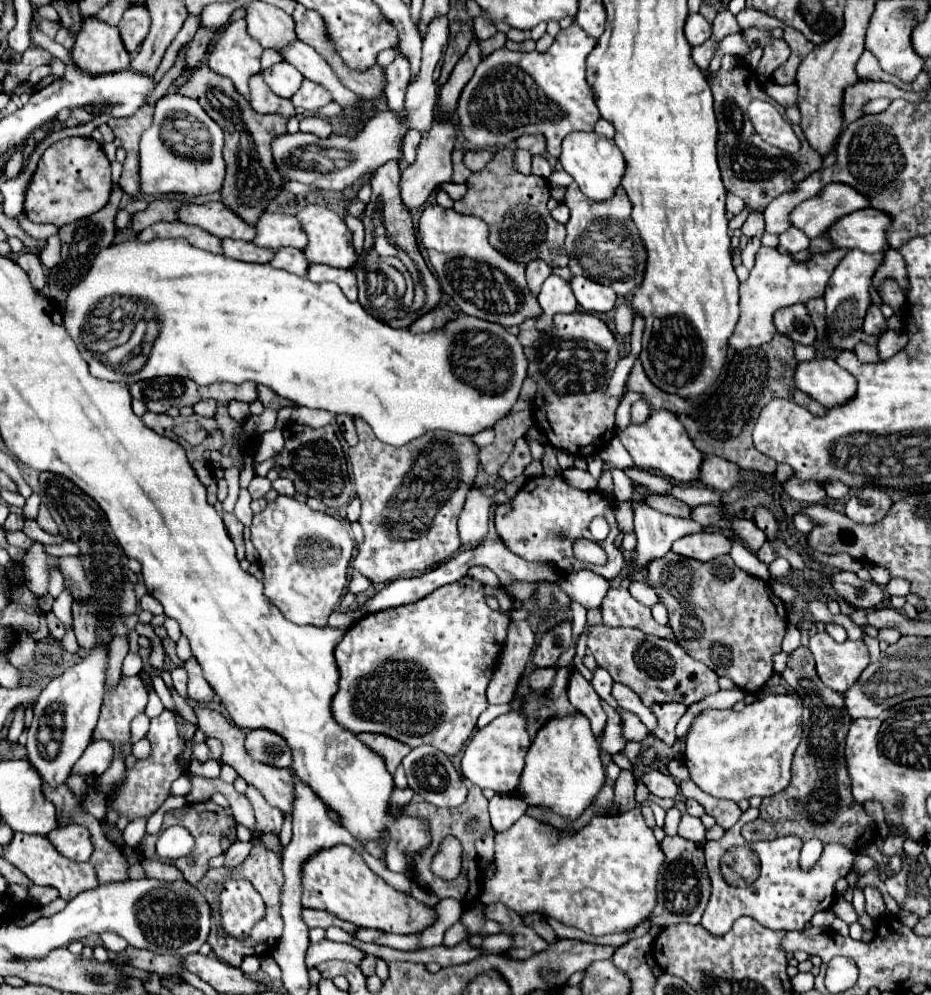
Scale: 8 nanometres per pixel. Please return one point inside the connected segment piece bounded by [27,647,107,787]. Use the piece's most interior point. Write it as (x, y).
(66, 713)

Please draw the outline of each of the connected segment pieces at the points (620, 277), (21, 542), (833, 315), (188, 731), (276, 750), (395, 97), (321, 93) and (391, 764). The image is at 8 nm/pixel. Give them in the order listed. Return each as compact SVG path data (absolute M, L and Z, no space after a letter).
M571 183L563 203L571 209L571 217L567 221L565 251L569 255L569 269L573 277L583 275L611 287L617 295L629 295L643 277L647 255L643 243L639 241L635 223L631 221L631 201L623 193L623 187L617 187L615 197L611 199L593 201L585 197L575 183Z
M19 531L19 533L7 533L7 541L9 541L9 545L15 545L15 547L21 547L21 549L29 549L31 547L31 539L23 533L23 531Z
M851 249L835 267L829 285L825 289L825 303L827 303L827 327L825 327L825 337L823 341L827 343L829 349L833 351L853 351L859 337L861 337L861 325L863 317L867 311L867 305L871 303L869 297L869 283L879 267L879 261L883 261L883 255L867 255L863 251Z
M177 713L177 717L179 717L179 737L183 739L183 741L189 741L193 735L195 735L195 731L197 731L197 727L193 725L193 723L189 723L187 719L183 719L179 713Z
M269 729L247 731L245 749L255 761L275 765L275 767L293 765L293 751L289 749L287 741L275 731L269 731Z
M397 55L395 61L385 67L385 97L393 113L403 113L409 77L409 65L403 55Z
M305 79L301 83L301 89L293 95L291 101L295 107L303 107L309 113L317 113L319 107L323 107L331 101L331 93L323 85L315 83L311 79Z
M359 733L357 739L367 745L371 751L375 751L377 755L383 757L385 765L387 765L387 771L393 775L395 769L399 767L401 759L411 751L411 747L403 745L401 741L393 739L393 737L383 737L379 733Z

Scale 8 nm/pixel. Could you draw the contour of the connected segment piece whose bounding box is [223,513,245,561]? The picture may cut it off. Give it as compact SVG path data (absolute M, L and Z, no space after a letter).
M223 513L223 523L225 523L225 529L229 531L231 541L233 541L235 547L237 547L237 559L243 561L243 559L245 559L245 547L243 547L243 525L235 519L233 513Z

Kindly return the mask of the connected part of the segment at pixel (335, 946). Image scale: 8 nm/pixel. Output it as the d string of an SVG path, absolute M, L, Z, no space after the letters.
M323 939L321 943L309 945L307 949L307 967L313 969L317 963L323 963L327 959L343 959L343 961L351 961L351 963L359 963L363 957L363 951L349 945L349 943L335 943L329 939Z

